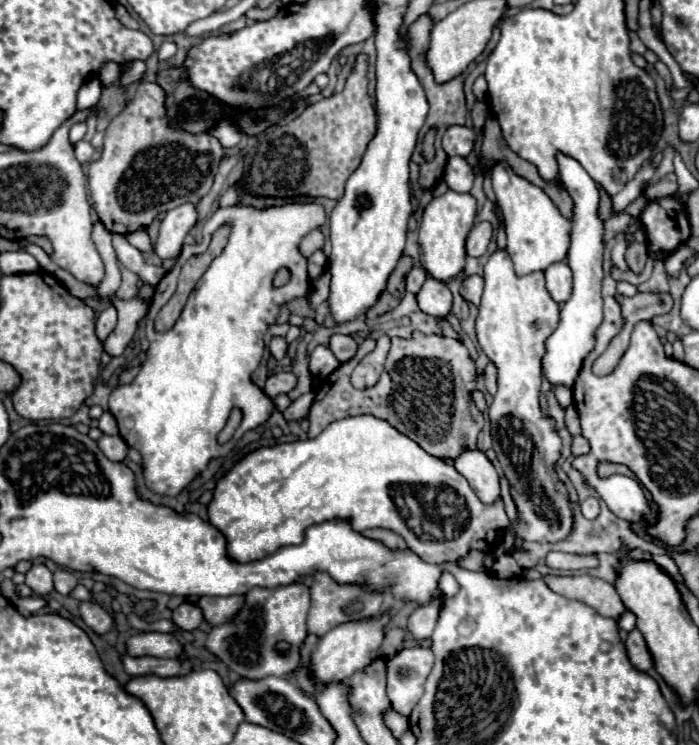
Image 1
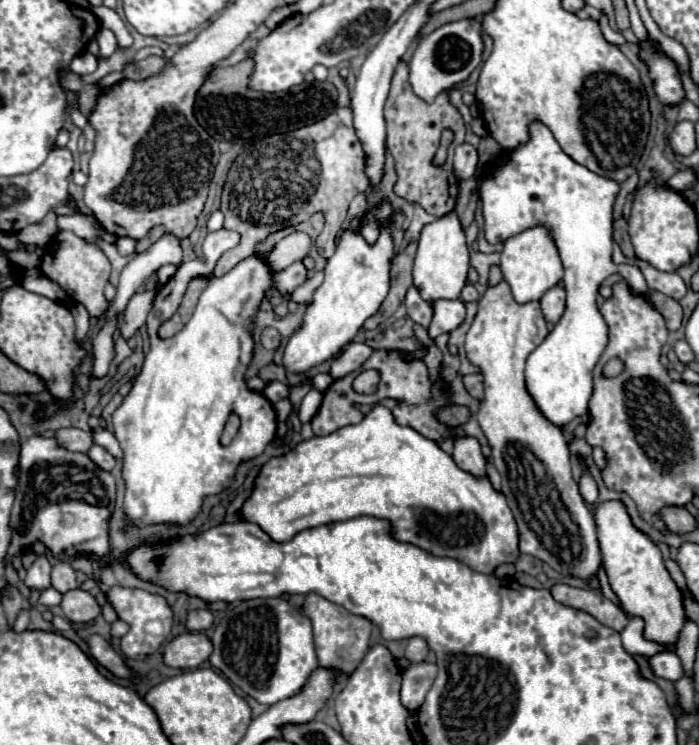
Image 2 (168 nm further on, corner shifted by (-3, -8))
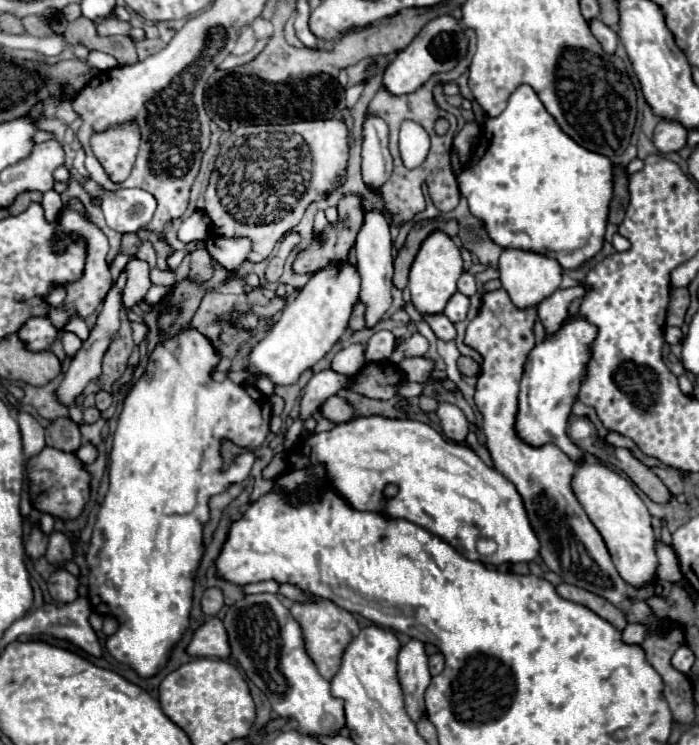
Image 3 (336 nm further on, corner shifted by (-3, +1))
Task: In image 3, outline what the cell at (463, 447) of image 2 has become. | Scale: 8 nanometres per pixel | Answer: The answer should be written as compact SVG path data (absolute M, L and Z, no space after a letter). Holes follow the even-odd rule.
M447 402L437 404L437 414L441 418L443 434L453 442L463 444L469 434L469 422L467 422L465 414L455 404L447 404Z

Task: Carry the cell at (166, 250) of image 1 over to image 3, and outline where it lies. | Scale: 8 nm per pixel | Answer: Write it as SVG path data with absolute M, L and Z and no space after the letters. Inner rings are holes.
M123 270L123 272L119 274L119 278L113 282L111 290L107 292L105 302L103 302L103 310L99 312L97 322L95 322L95 326L93 326L89 338L83 342L81 350L73 356L73 360L71 360L71 364L69 364L69 370L67 370L67 374L65 374L65 380L63 380L61 386L57 388L59 400L61 400L65 406L69 406L71 418L73 418L77 424L83 424L83 412L81 412L81 408L73 406L73 400L75 400L77 394L83 392L83 388L85 388L91 380L97 380L97 378L101 376L101 372L103 372L103 356L105 356L105 352L109 350L109 344L113 342L113 338L117 336L117 330L119 330L119 312L121 312L121 308L123 308L123 306L121 306L121 296L123 296L125 282L127 282L127 270Z

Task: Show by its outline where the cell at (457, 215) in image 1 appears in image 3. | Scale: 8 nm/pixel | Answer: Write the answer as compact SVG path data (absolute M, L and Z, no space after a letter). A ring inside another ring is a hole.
M441 230L431 232L421 248L419 254L411 266L409 274L409 290L411 290L411 302L421 314L435 314L443 312L447 300L455 294L457 290L457 280L463 274L463 258L461 250L455 246L455 242Z

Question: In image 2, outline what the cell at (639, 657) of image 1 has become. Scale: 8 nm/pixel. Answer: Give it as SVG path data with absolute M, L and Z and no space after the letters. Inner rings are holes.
M673 651L653 655L649 659L649 665L651 665L651 669L657 677L663 677L663 679L669 679L669 681L677 681L677 679L683 677L681 659Z

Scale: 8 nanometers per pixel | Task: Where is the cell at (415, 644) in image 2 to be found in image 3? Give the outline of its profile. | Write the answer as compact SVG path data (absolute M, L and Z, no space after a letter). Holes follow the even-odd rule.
M409 640L399 652L399 682L405 692L405 710L413 722L425 718L423 694L429 686L427 654L421 640Z

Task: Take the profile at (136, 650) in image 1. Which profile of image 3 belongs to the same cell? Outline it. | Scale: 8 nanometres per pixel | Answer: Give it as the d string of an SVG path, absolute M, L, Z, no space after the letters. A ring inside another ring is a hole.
M209 618L205 624L201 624L193 632L185 652L193 658L199 658L199 656L229 658L227 632L223 630L223 622L219 618Z

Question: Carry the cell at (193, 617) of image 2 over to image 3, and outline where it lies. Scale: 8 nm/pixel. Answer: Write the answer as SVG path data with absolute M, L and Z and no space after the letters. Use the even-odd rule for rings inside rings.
M209 588L205 590L203 598L201 598L201 610L207 616L215 616L223 606L223 594L219 588Z

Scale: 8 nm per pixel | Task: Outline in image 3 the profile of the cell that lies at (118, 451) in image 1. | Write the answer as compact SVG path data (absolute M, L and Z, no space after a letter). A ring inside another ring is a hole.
M85 444L85 446L81 446L77 450L77 456L79 456L79 460L83 464L93 464L97 460L97 456L99 456L99 450L93 444Z

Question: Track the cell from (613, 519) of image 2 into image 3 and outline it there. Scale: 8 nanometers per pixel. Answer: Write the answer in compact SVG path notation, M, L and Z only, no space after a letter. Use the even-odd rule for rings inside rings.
M583 462L577 466L573 478L573 492L577 494L581 506L585 508L599 534L603 536L603 542L613 558L619 576L633 588L645 588L655 582L659 570L655 554L657 538L651 526L651 514L645 508L643 500L637 496L631 482L601 464Z

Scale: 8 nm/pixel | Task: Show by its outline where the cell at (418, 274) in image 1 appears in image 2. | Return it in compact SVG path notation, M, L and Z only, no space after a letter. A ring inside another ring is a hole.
M411 287L407 291L407 297L405 297L405 307L407 307L407 315L421 327L429 327L431 319L433 319L433 309L429 307L429 303L425 303L419 295L419 291L415 287Z

